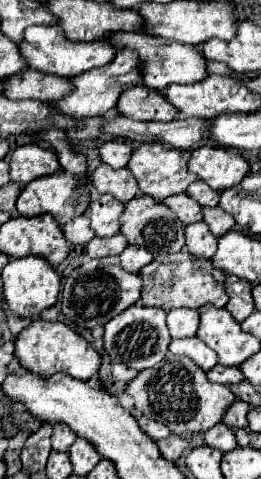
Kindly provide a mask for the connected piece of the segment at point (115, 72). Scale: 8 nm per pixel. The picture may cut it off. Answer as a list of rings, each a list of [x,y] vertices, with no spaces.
[[[121,49],[117,53],[115,61],[109,63],[109,67],[99,67],[97,71],[87,71],[85,75],[77,75],[77,79],[73,79],[73,83],[77,83],[77,91],[73,91],[73,95],[67,95],[65,99],[61,99],[61,103],[53,103],[53,107],[57,107],[59,111],[63,111],[65,115],[71,115],[75,119],[103,115],[109,109],[113,109],[119,101],[119,95],[125,89],[129,89],[127,77],[129,77],[129,87],[141,85],[141,79],[143,79],[141,77],[141,59],[135,51]]]

